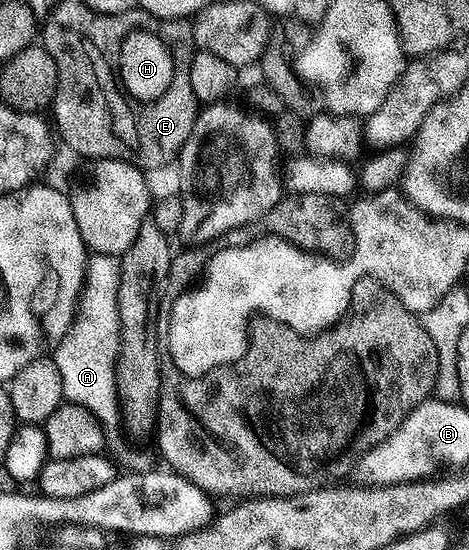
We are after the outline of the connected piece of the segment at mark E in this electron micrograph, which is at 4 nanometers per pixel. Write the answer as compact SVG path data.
M170 22L165 25L164 36L167 41L173 42L174 77L168 90L164 91L159 100L155 100L155 106L146 110L142 118L142 169L162 168L166 163L177 157L178 151L188 142L188 134L192 134L192 126L196 122L200 105L196 94L192 94L192 82L190 81L190 58L196 51L194 43L194 29L186 22Z

